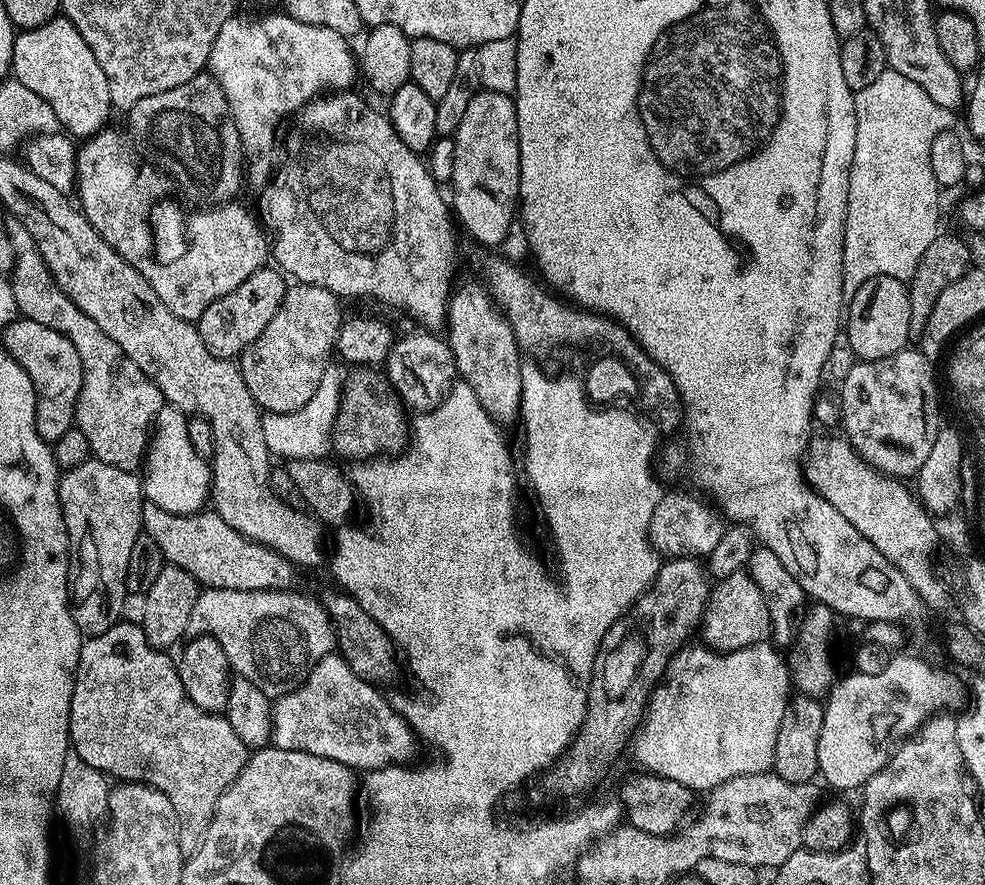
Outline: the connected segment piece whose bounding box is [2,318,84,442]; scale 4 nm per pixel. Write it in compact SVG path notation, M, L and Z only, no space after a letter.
M13 318L3 325L4 340L2 347L8 351L30 374L30 382L36 391L36 432L44 440L54 442L74 427L76 419L76 399L82 390L82 358L74 350L74 342L42 322Z

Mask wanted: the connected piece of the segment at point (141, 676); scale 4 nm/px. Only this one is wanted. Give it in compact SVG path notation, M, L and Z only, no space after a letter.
M117 622L114 626L110 626L110 630L106 630L106 634L89 636L80 645L80 661L76 667L76 685L72 691L70 718L68 719L68 738L71 751L76 752L78 758L82 758L82 762L94 766L94 770L103 772L112 778L117 776L115 778L117 781L129 784L148 784L152 788L157 788L159 792L166 794L166 798L170 798L176 811L181 833L185 837L203 838L212 821L214 810L218 806L218 798L222 798L224 791L238 778L242 766L249 758L250 750L242 742L242 738L238 738L238 734L234 734L234 726L230 726L227 716L219 712L207 712L194 706L194 702L190 702L190 698L182 686L182 678L178 678L176 660L173 657L168 657L169 653L165 649L153 646L146 638L144 629L139 623L124 623Z

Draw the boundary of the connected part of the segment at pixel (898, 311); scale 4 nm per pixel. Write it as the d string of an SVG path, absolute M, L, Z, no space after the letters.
M879 276L878 278L866 278L862 286L858 286L856 293L846 304L846 331L850 338L850 346L854 346L854 354L857 361L881 360L890 358L890 354L898 354L909 347L910 335L910 298L905 281L889 276Z

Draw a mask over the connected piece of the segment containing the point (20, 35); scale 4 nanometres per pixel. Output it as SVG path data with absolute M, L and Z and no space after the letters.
M62 14L37 28L16 32L10 72L15 80L34 90L34 94L54 110L61 129L73 138L92 137L109 123L108 115L113 115L110 86L106 86L106 74L102 74L94 50L86 46L86 38L78 34L74 22Z

